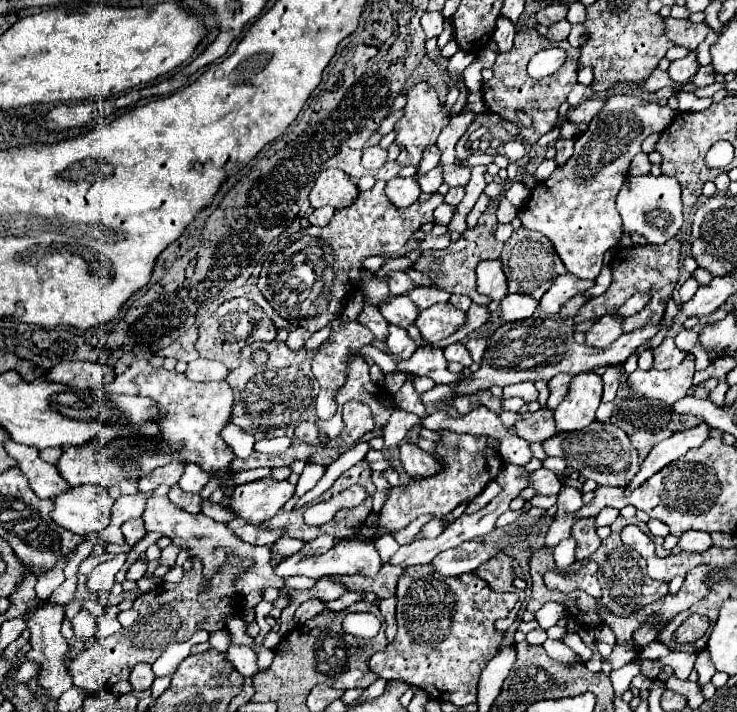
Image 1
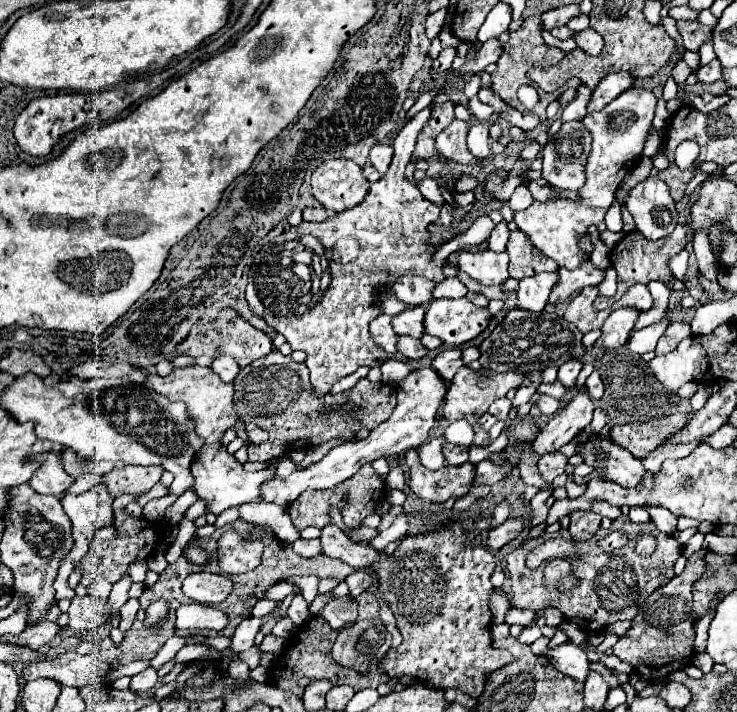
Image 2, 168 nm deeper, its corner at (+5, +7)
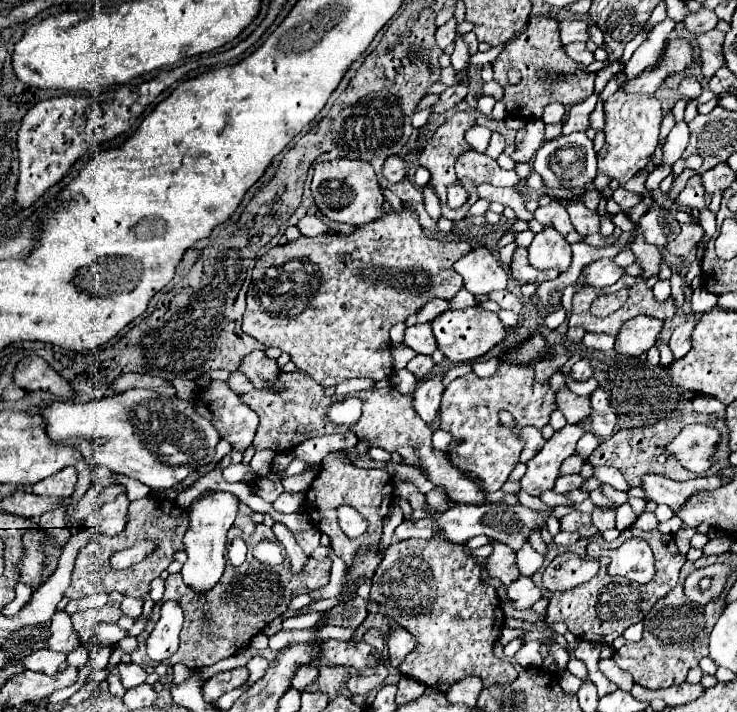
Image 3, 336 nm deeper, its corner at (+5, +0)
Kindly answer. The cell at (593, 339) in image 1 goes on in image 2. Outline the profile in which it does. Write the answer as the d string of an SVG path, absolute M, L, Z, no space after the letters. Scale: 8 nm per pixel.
M618 308L614 310L608 318L606 324L602 326L602 336L598 338L596 346L604 348L620 348L628 342L630 332L638 320L640 310L638 308Z

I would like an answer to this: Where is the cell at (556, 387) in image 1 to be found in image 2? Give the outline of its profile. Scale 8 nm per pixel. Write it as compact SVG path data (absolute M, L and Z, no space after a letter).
M568 360L568 362L564 362L564 364L560 366L558 380L570 390L570 388L574 388L580 370L582 370L582 362L580 362L580 360Z

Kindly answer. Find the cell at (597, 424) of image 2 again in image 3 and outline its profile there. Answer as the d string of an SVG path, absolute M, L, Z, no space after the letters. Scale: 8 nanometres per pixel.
M597 466L594 467L594 475L596 479L600 480L602 483L608 483L613 488L619 491L627 491L630 486L626 483L622 473L614 467L610 466Z

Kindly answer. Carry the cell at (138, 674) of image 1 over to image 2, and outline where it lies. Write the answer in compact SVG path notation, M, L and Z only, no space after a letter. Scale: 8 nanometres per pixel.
M146 668L144 672L140 672L140 674L132 676L130 690L132 690L134 694L142 694L142 692L150 692L156 684L158 684L156 670L154 670L154 668Z

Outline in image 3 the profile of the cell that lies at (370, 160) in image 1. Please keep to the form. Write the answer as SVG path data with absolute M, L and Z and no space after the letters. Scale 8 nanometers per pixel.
M392 155L390 159L384 161L384 165L382 165L382 175L384 175L390 183L402 181L404 175L406 175L406 165L404 165L404 161Z

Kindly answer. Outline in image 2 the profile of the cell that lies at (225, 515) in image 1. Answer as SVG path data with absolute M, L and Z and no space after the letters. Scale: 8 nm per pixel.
M252 502L240 506L240 518L256 524L256 526L268 526L276 538L282 542L292 544L294 540L300 538L300 530L292 528L292 520L288 514L288 508L282 508L274 503Z

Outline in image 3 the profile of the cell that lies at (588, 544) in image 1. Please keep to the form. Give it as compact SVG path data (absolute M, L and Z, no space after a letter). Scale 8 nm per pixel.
M572 511L572 513L564 515L560 519L560 529L562 531L574 531L582 539L590 539L592 535L598 533L598 529L590 521L590 515L588 513L580 513L580 511Z

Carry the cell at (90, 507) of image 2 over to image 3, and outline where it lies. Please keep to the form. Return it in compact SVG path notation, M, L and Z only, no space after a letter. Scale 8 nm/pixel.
M118 495L112 503L104 503L102 507L98 507L94 511L94 517L92 517L92 523L96 523L96 527L100 529L102 535L106 537L114 537L118 535L126 521L126 509L128 509L128 497L126 495Z

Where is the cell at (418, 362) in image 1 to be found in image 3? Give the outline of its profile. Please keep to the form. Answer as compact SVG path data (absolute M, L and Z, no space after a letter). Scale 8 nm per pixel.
M554 373L550 377L550 387L556 393L556 405L566 417L568 423L580 423L590 415L590 401L588 397L578 397L566 385L566 377L562 373Z

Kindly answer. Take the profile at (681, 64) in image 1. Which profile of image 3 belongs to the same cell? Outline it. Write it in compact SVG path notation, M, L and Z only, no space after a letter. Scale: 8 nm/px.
M694 77L682 79L682 83L680 83L680 87L678 87L678 91L680 91L684 97L688 97L688 99L696 99L696 97L700 95L700 89L702 89L702 85L700 85Z

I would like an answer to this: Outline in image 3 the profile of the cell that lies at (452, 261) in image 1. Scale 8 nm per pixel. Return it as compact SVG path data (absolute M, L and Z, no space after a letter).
M492 291L490 295L488 295L488 299L492 299L492 301L496 301L502 309L508 309L508 311L512 311L512 313L520 313L520 309L522 309L522 301L516 297L516 295L512 295L512 293L508 293L508 291Z

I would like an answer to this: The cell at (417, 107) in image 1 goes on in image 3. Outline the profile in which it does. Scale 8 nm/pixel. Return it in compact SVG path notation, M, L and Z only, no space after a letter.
M456 111L446 123L442 123L438 129L436 129L436 133L428 139L428 143L426 143L426 147L424 147L424 151L420 153L420 165L422 167L426 167L430 173L432 173L432 187L436 189L436 193L438 193L438 197L440 197L440 205L442 205L442 215L446 217L446 219L450 219L450 221L456 221L456 219L464 219L466 217L466 213L468 213L468 209L472 207L472 203L478 199L478 195L476 195L476 183L472 183L472 181L468 181L468 179L464 179L464 181L460 181L460 185L468 191L468 207L464 205L462 209L450 209L448 207L448 203L446 203L446 191L448 191L448 187L450 185L454 185L456 183L456 175L454 175L454 161L456 161L456 155L460 155L462 151L468 151L470 147L468 147L468 143L464 141L464 131L468 129L468 127L472 127L476 123L476 119L474 119L474 115L470 115L470 113L464 113L464 111Z

